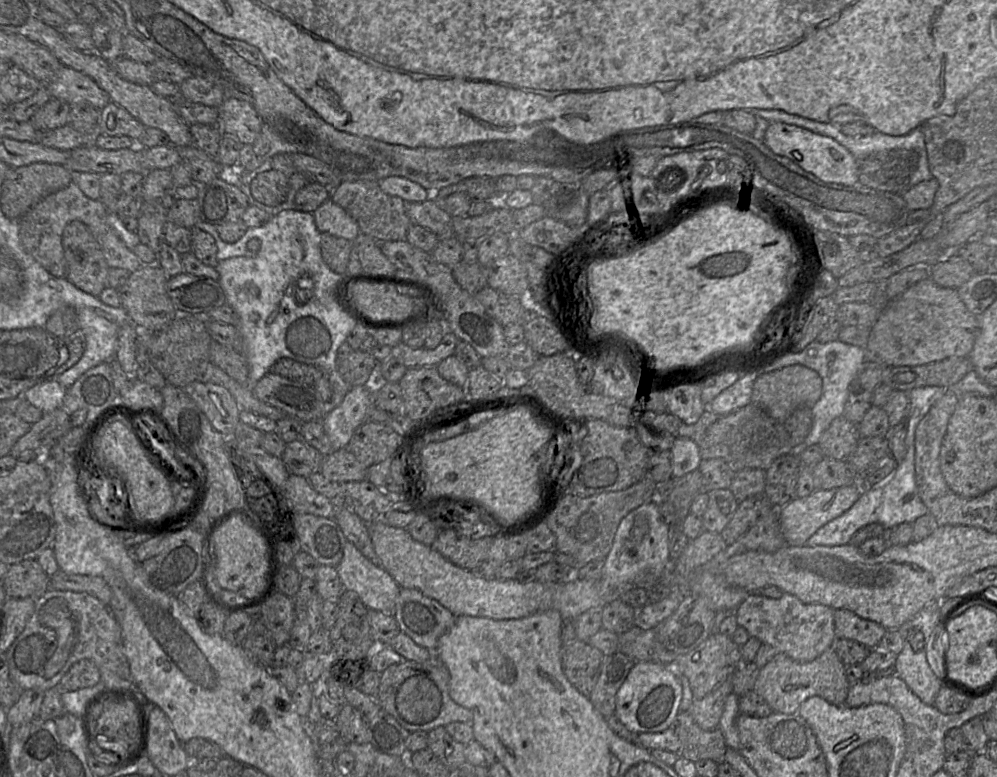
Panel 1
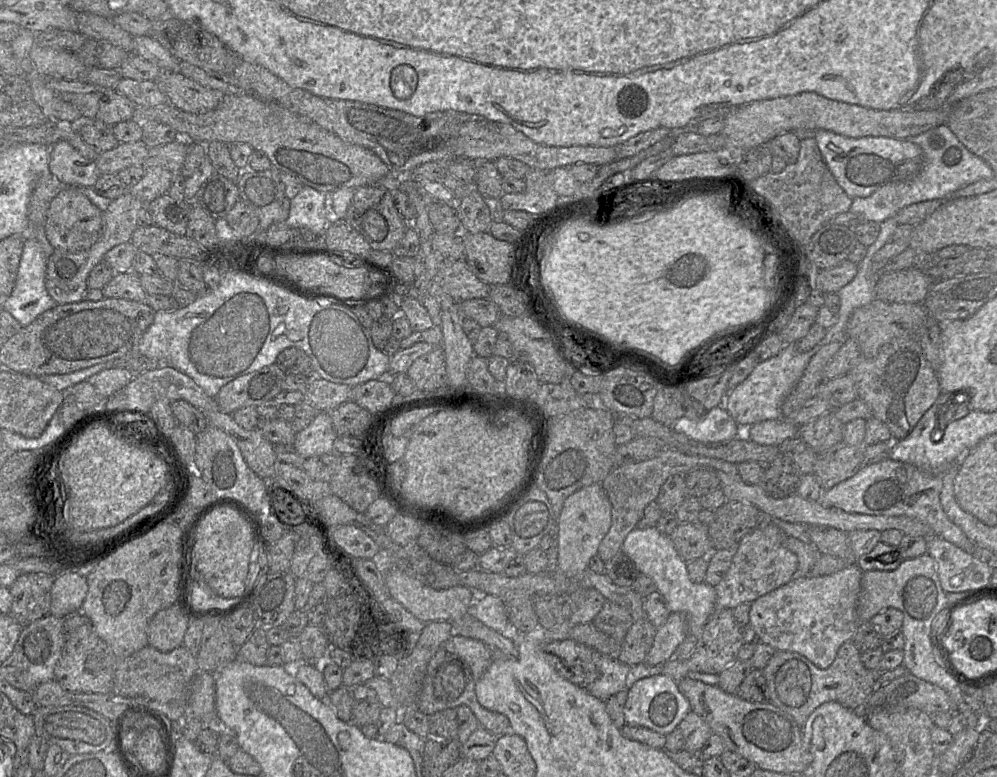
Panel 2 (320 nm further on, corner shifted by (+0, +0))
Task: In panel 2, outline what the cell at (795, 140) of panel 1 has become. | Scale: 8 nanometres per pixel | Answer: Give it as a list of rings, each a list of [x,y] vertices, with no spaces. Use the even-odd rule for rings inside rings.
[[[822,129],[814,132],[814,139],[836,182],[851,199],[866,198],[885,185],[911,180],[923,165],[921,147],[908,139],[849,138]]]

